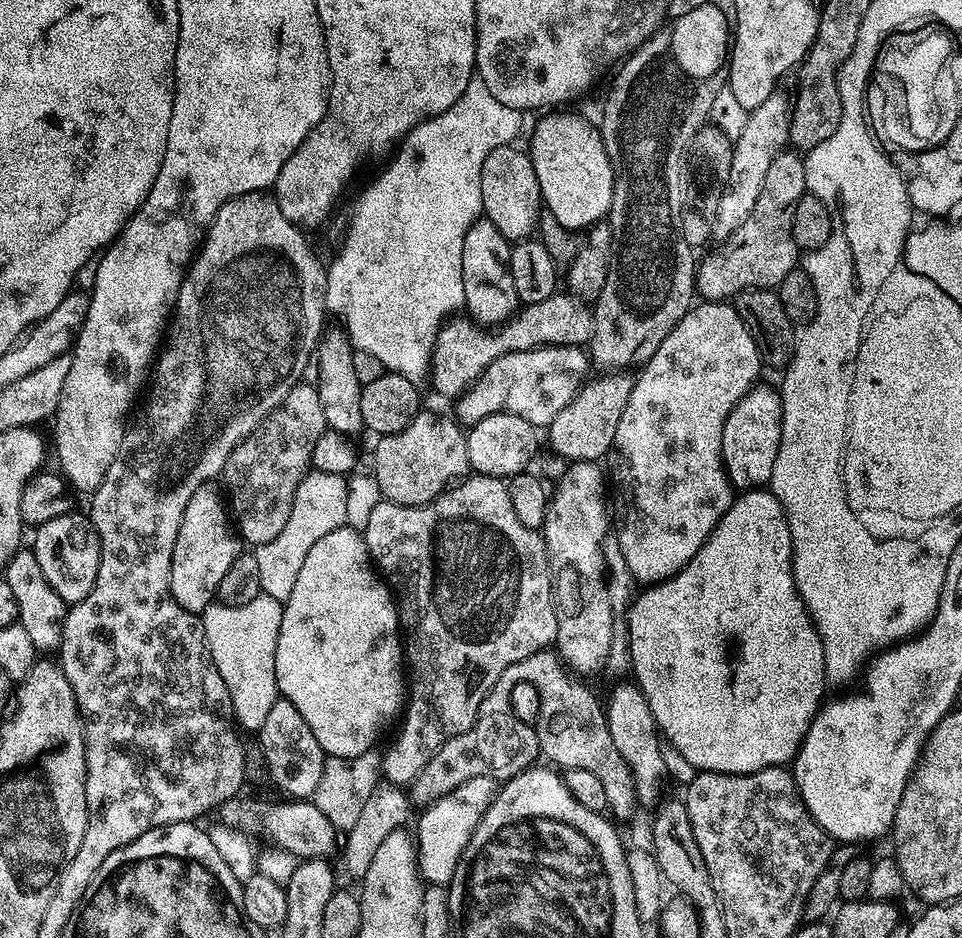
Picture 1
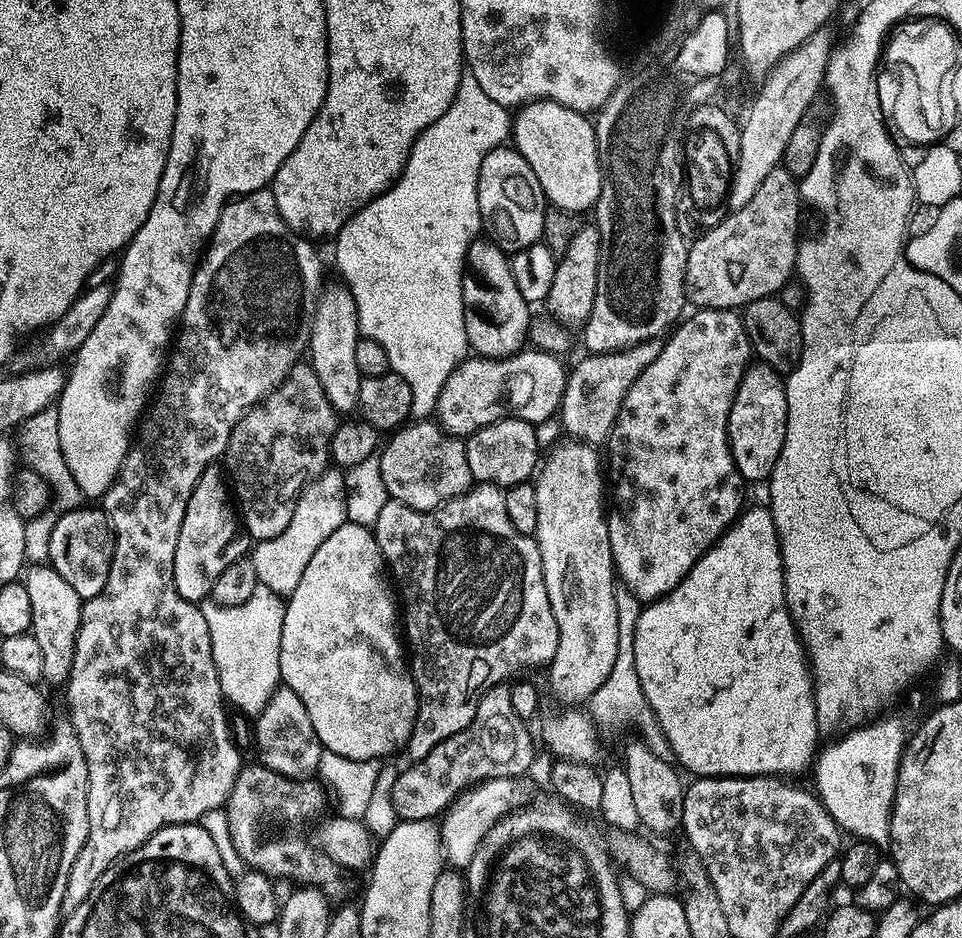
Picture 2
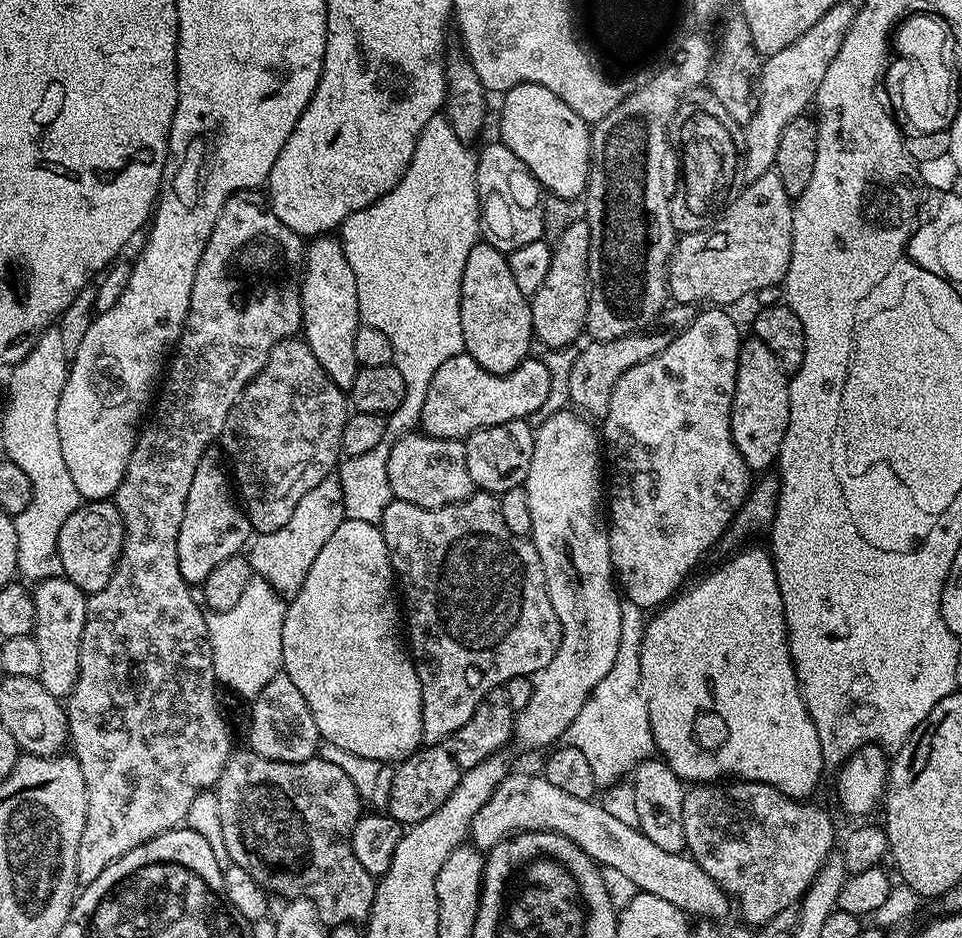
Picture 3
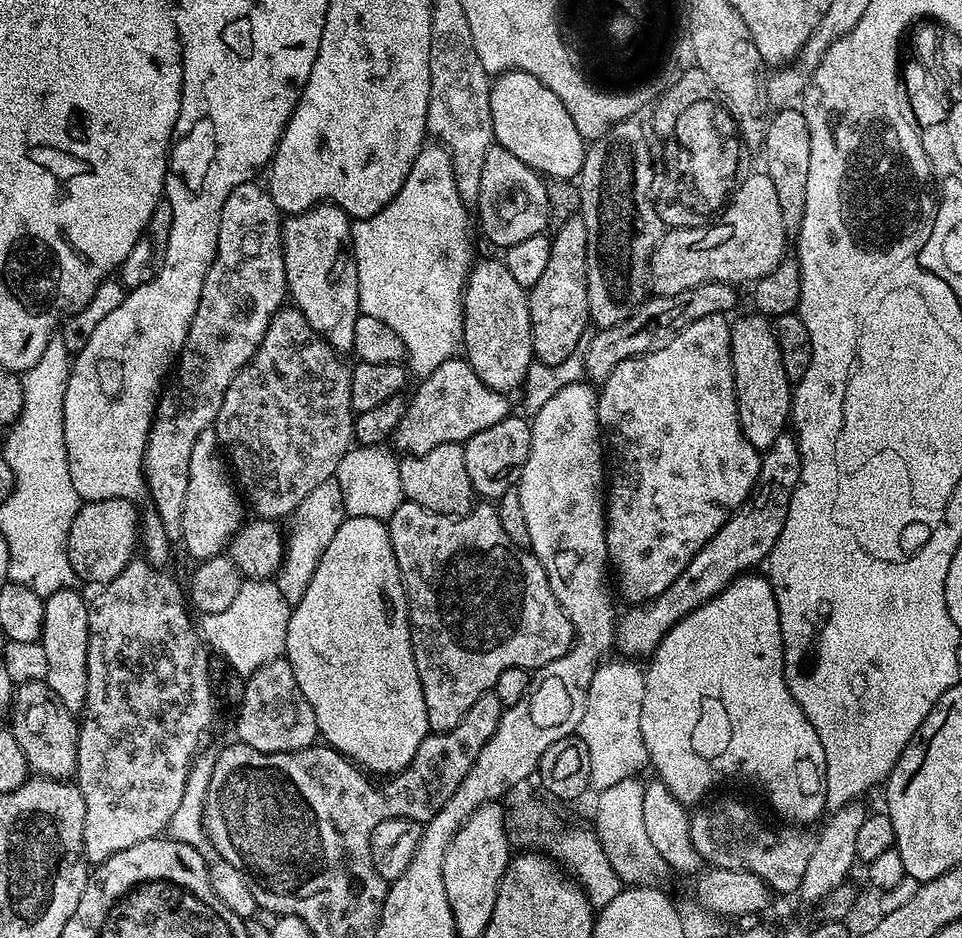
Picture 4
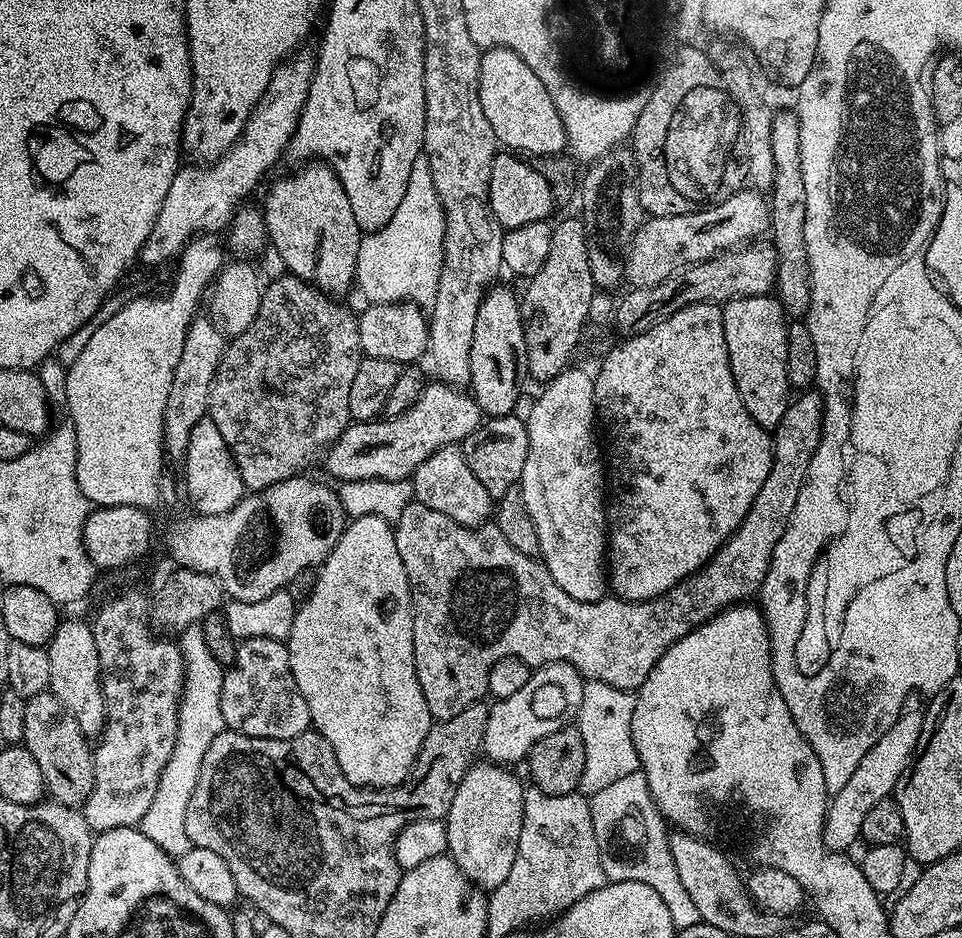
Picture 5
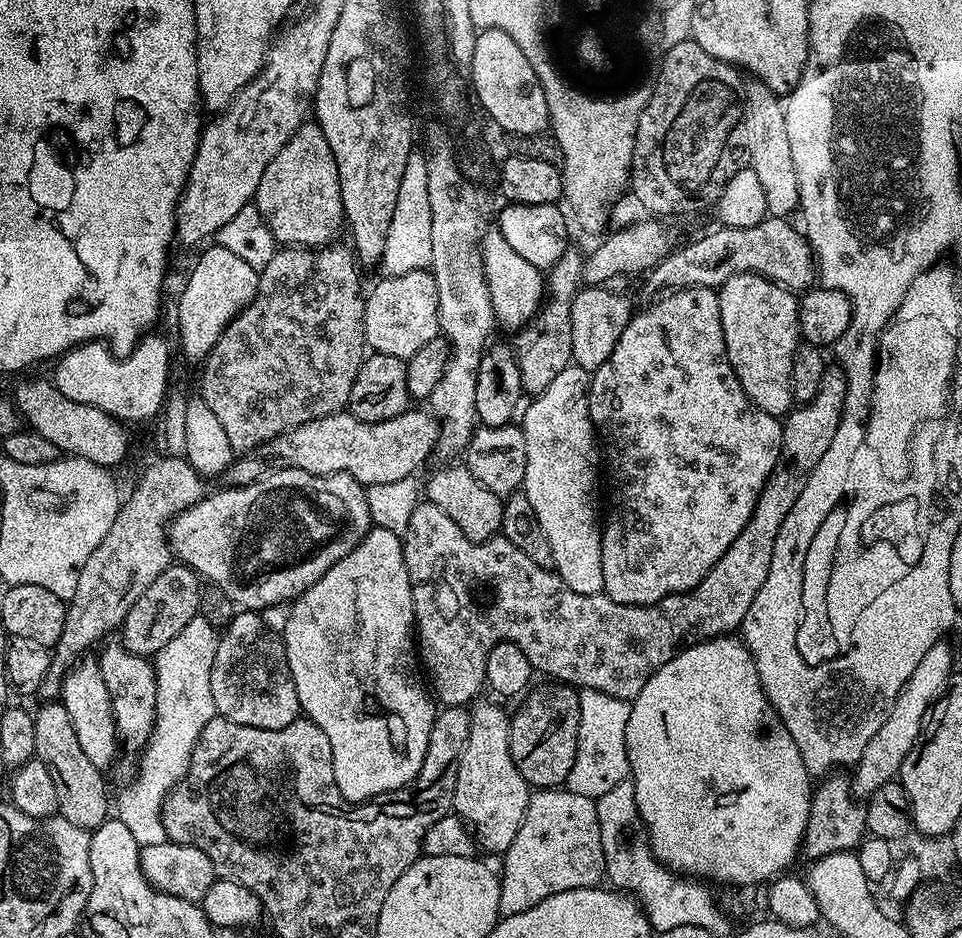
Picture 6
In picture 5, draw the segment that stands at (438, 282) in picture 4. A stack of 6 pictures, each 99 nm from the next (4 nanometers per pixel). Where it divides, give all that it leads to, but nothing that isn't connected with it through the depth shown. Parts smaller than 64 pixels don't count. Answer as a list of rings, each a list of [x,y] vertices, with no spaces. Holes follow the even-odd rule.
[[[421,154],[410,170],[410,182],[402,203],[394,210],[394,218],[382,230],[369,232],[358,246],[355,287],[374,304],[411,302],[431,306],[438,294],[438,278],[444,261],[444,211],[434,190],[427,156]]]

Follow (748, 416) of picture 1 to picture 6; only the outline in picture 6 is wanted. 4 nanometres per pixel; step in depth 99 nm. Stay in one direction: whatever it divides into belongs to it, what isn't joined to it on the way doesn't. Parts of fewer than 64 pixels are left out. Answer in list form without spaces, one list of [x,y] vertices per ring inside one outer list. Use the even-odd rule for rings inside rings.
[[[753,272],[734,274],[718,289],[720,313],[722,314],[722,334],[726,342],[726,354],[742,390],[752,399],[756,408],[777,418],[788,415],[794,401],[790,394],[790,366],[792,356],[801,343],[800,301],[797,293],[789,292],[780,284],[767,280],[765,276],[756,276]]]

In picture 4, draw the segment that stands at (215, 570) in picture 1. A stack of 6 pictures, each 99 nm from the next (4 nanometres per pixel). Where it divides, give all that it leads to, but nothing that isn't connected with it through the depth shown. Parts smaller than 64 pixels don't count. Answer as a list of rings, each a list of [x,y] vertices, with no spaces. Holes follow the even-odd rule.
[[[215,427],[202,430],[202,434],[198,434],[194,440],[194,451],[190,454],[186,502],[182,518],[178,521],[178,532],[184,535],[184,548],[193,556],[193,561],[203,562],[221,555],[231,545],[232,537],[240,531],[245,519],[244,512],[246,513],[246,508],[241,493],[222,455]]]

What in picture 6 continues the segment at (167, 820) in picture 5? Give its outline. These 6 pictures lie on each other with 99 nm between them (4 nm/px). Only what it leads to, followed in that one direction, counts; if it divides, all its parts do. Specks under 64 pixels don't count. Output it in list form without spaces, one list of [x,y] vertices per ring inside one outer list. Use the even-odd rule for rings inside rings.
[[[197,614],[154,657],[154,719],[152,736],[140,756],[136,781],[120,796],[118,819],[134,834],[134,842],[156,846],[168,839],[164,829],[164,799],[188,772],[194,746],[213,716],[217,715],[211,694],[210,672],[218,649],[218,628],[204,614]]]

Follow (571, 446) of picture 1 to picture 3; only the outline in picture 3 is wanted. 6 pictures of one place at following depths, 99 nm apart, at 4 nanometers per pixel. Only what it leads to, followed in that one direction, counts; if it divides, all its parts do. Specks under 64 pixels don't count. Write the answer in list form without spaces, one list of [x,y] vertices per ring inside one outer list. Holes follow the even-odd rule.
[[[672,302],[665,307],[655,323],[647,330],[631,332],[622,338],[613,340],[588,342],[588,345],[577,354],[576,361],[573,362],[572,369],[568,372],[568,396],[577,404],[573,405],[577,409],[583,410],[589,417],[604,417],[610,406],[610,394],[614,390],[618,378],[622,378],[622,374],[626,374],[626,370],[646,362],[651,356],[656,356],[662,350],[666,350],[666,346],[670,346],[670,342],[674,342],[674,338],[678,338],[678,334],[682,334],[682,330],[686,330],[695,322],[697,315],[697,305]]]

